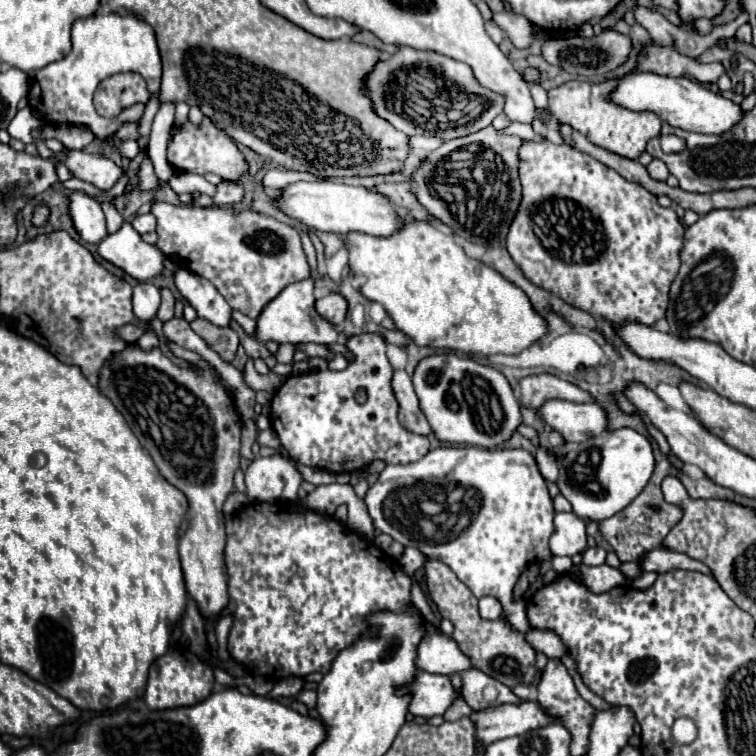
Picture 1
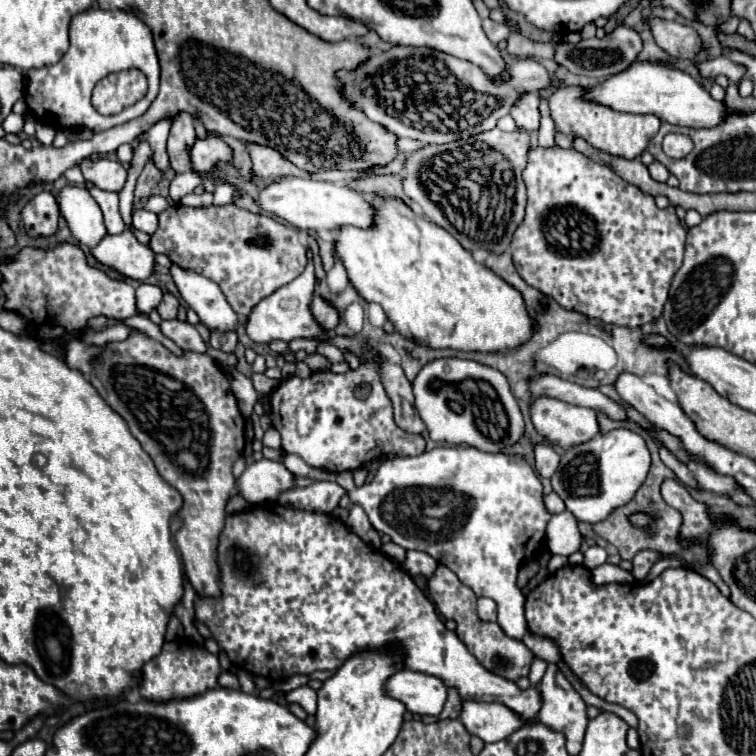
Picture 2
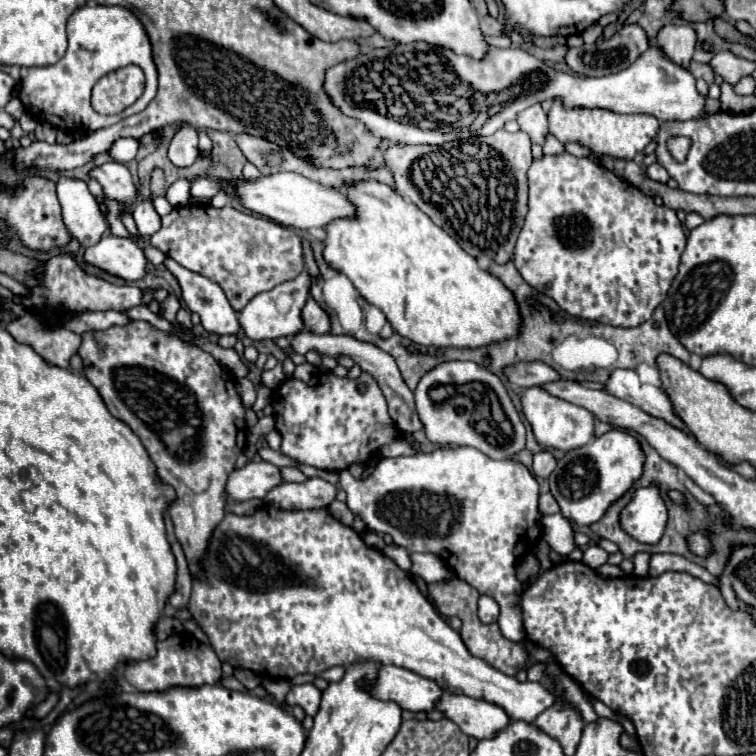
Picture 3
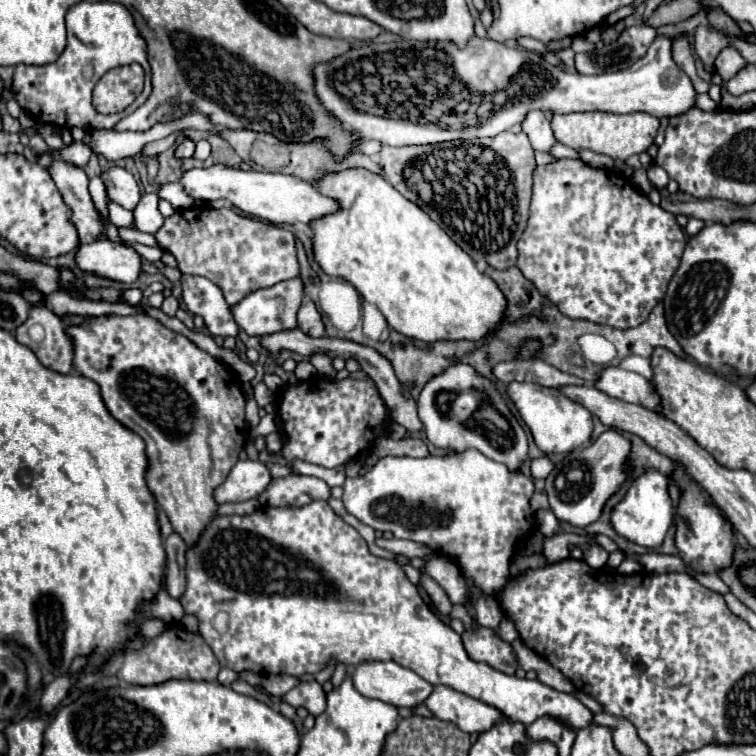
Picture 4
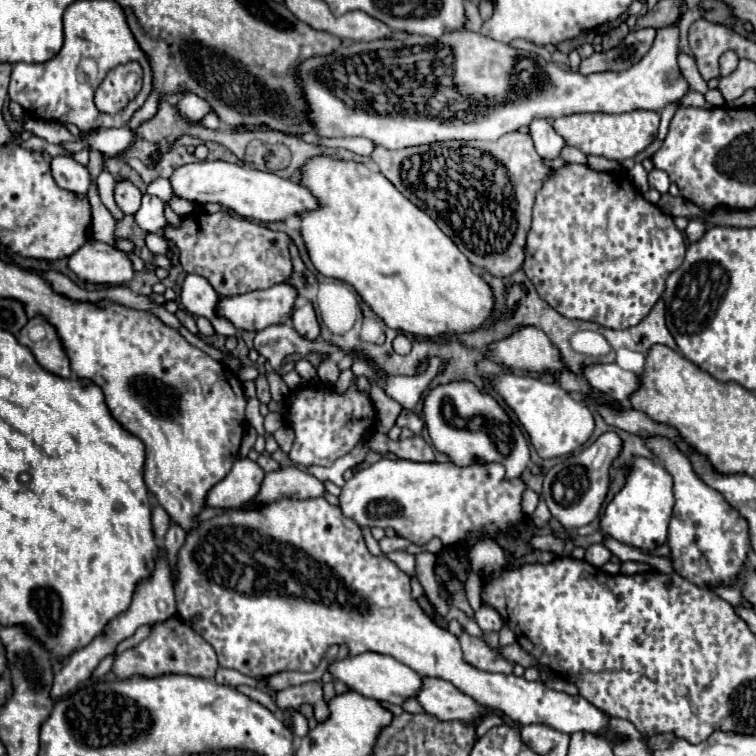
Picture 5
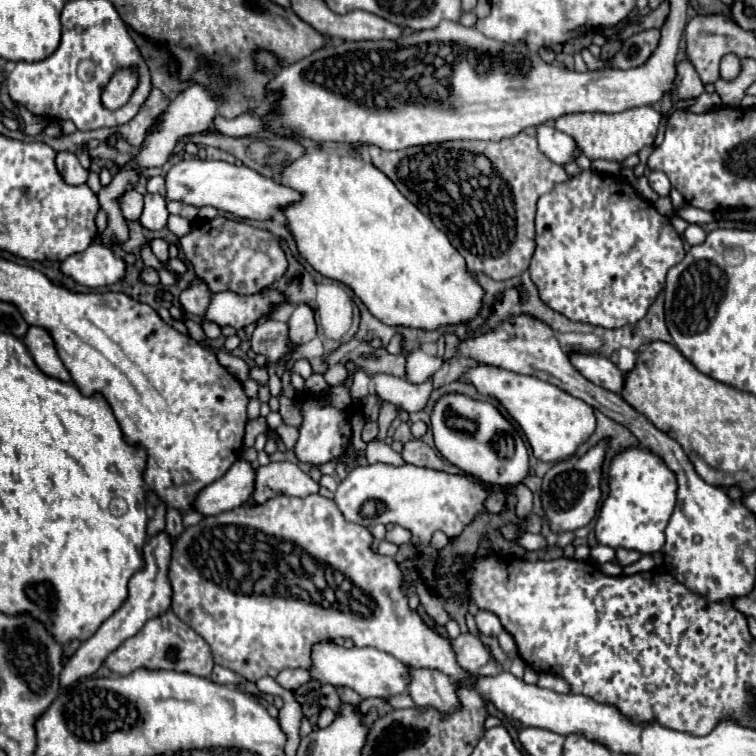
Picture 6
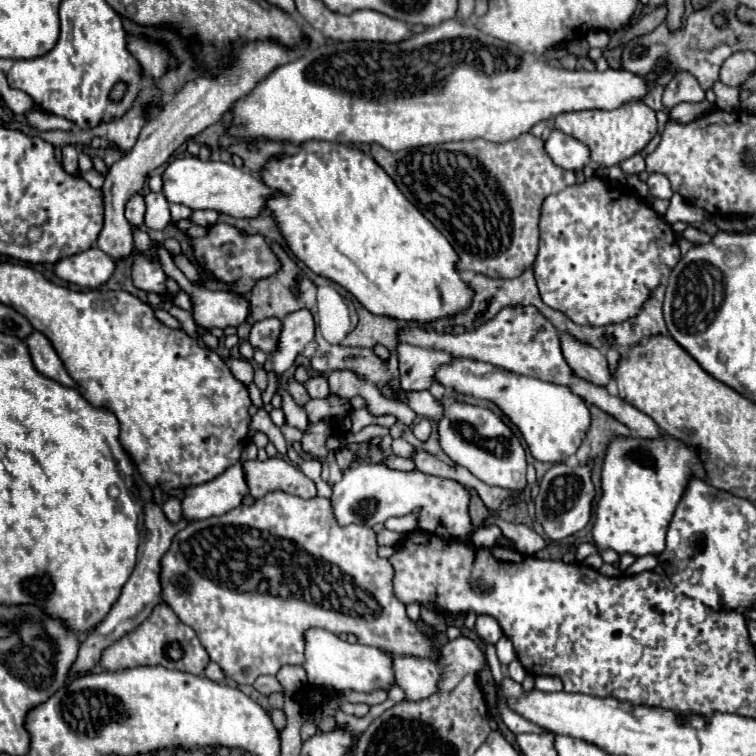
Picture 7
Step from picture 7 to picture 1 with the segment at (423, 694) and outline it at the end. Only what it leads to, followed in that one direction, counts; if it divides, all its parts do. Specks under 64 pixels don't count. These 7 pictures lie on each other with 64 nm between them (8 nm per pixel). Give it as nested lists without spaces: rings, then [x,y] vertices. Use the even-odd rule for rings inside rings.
[[[524,702],[520,706],[502,704],[494,708],[472,710],[470,722],[474,724],[476,736],[484,744],[492,744],[496,740],[504,740],[510,736],[542,728],[552,720],[544,714],[544,710],[536,702]]]

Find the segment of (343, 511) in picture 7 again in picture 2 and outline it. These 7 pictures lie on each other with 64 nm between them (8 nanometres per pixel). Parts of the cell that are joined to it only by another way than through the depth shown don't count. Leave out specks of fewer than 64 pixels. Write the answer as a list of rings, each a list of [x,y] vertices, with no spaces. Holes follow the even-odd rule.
[[[438,446],[430,452],[422,452],[420,456],[394,456],[394,458],[388,458],[380,464],[380,468],[376,470],[376,476],[372,478],[372,482],[366,482],[362,486],[356,486],[354,480],[352,480],[352,472],[340,472],[336,476],[336,482],[346,490],[348,498],[352,504],[358,504],[364,508],[364,512],[368,514],[370,518],[370,524],[374,526],[374,530],[382,532],[382,534],[388,534],[392,538],[392,542],[400,544],[402,548],[406,550],[420,550],[420,552],[426,552],[430,554],[432,558],[436,558],[440,564],[448,566],[458,578],[462,584],[470,586],[476,596],[488,596],[492,598],[496,604],[498,604],[498,624],[502,626],[502,630],[510,636],[510,638],[516,638],[516,640],[522,640],[522,636],[528,632],[528,626],[526,626],[526,618],[524,618],[524,608],[514,608],[514,586],[516,586],[516,574],[518,574],[518,568],[520,568],[520,562],[534,556],[536,550],[538,550],[538,544],[544,540],[544,526],[548,524],[550,520],[550,512],[546,510],[544,506],[544,498],[542,498],[542,484],[540,484],[540,478],[538,474],[532,470],[532,466],[522,458],[522,456],[508,456],[508,454],[486,454],[486,452],[480,452],[476,448],[470,448],[470,446]],[[536,506],[536,508],[534,508]],[[424,508],[434,508],[432,510],[432,516],[430,514],[424,514]],[[504,578],[504,580],[502,580]]]

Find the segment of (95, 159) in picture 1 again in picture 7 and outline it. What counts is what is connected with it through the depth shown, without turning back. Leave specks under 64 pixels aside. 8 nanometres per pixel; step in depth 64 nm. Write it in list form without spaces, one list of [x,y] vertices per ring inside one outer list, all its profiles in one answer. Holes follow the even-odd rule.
[[[140,194],[132,196],[126,204],[126,218],[132,226],[142,226],[144,222],[144,212],[146,212],[146,204],[144,204],[144,198]]]

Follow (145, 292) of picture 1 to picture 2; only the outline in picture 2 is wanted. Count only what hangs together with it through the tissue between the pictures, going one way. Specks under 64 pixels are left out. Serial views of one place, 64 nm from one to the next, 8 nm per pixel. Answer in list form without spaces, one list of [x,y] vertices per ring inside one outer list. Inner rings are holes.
[[[140,284],[136,290],[136,304],[138,304],[138,312],[148,314],[152,308],[156,308],[162,300],[162,288],[152,286],[152,284]]]

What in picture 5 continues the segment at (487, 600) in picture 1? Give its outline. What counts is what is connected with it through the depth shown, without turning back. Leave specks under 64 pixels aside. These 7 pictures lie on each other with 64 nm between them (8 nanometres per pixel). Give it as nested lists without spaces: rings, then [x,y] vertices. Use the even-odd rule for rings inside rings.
[[[480,606],[480,610],[476,612],[474,620],[476,620],[478,626],[482,628],[482,632],[486,632],[486,634],[488,634],[488,632],[498,632],[498,630],[504,626],[500,614],[498,614],[494,608],[490,608],[490,606]]]

